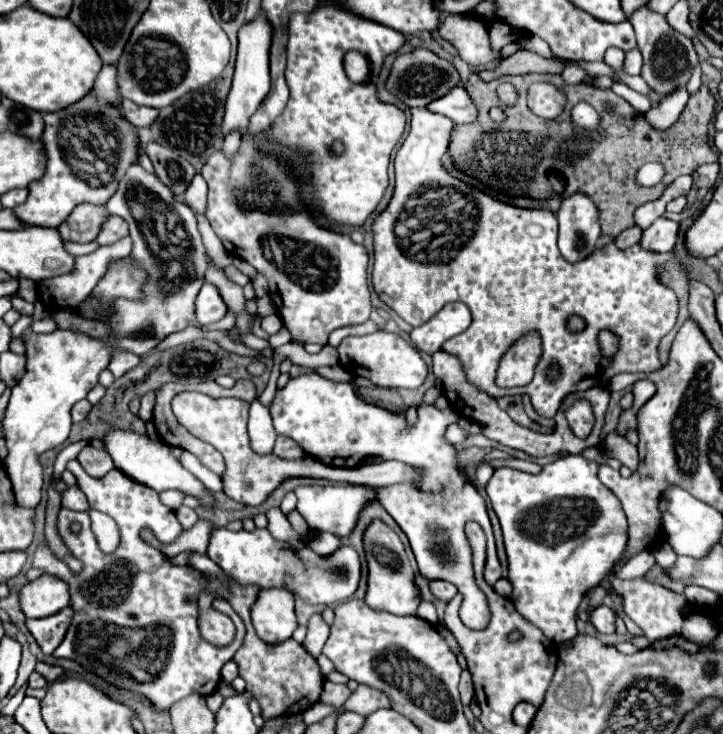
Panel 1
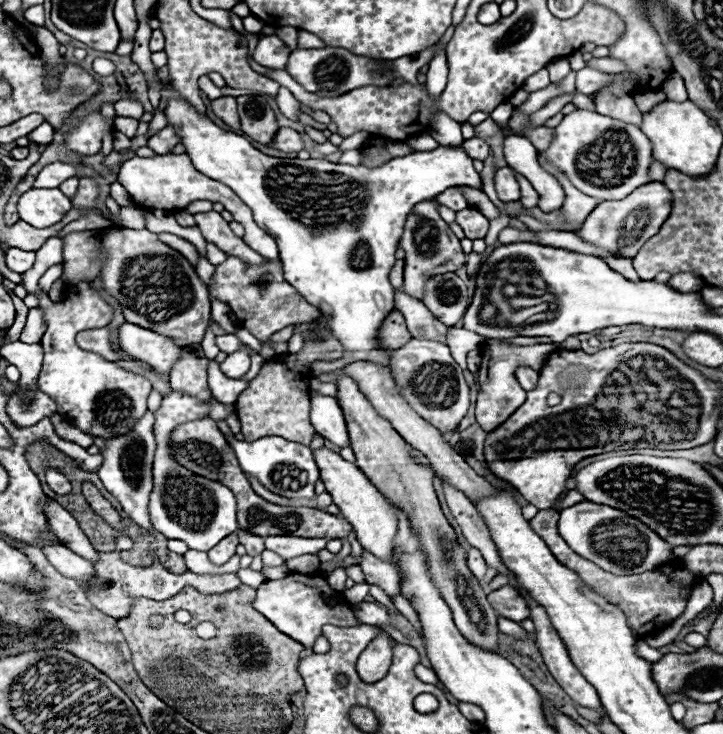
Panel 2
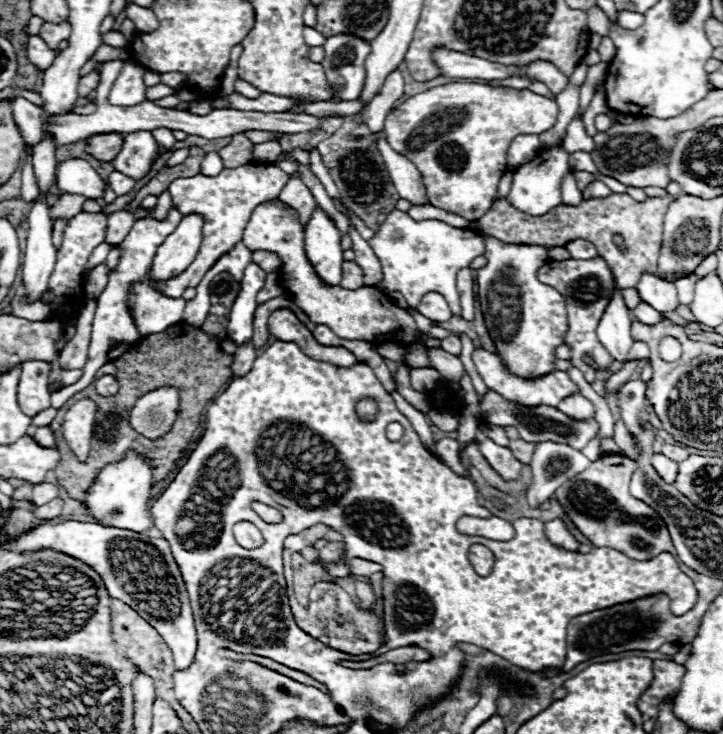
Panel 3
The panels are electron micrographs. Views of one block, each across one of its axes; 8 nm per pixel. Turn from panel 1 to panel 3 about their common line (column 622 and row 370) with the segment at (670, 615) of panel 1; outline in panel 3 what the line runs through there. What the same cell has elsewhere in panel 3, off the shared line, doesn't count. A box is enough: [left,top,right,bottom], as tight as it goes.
[538,256,614,383]

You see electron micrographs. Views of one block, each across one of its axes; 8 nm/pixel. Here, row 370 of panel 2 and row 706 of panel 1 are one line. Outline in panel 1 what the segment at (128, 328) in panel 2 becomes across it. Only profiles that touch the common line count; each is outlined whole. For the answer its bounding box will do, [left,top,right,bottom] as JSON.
[32,460,246,710]

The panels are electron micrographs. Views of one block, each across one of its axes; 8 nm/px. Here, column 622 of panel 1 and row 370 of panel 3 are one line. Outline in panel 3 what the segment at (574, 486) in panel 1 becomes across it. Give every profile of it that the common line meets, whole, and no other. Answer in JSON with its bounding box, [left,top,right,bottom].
[476,236,568,376]

